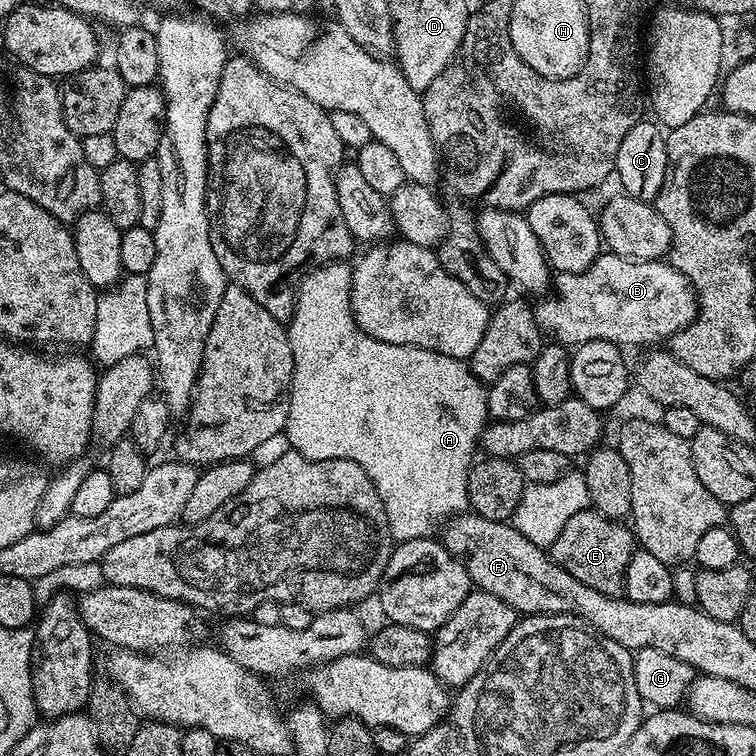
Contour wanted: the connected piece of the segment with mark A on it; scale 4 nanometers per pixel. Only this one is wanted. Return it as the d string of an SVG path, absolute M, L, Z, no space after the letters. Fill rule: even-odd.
M333 262L313 267L301 279L296 289L296 305L291 320L286 324L290 338L290 350L294 358L292 371L292 393L290 394L290 410L288 411L288 427L286 437L293 449L301 452L310 460L349 459L356 462L369 475L370 482L378 492L378 497L385 507L389 524L389 534L393 541L422 540L433 535L432 532L441 527L449 518L460 515L468 508L468 471L472 468L474 457L478 452L480 434L484 425L489 423L488 389L478 379L465 361L450 358L446 354L438 354L434 350L415 348L414 346L398 346L390 342L382 342L367 334L357 326L352 313L352 268L344 262Z

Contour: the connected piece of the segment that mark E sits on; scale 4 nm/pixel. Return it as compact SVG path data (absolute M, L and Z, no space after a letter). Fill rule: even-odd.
M585 510L574 514L574 518L570 518L570 522L566 522L566 526L562 526L562 534L558 534L558 538L554 538L550 555L552 561L558 566L562 566L570 574L574 574L574 578L578 578L578 582L586 582L586 586L607 596L620 596L624 591L626 566L630 562L633 551L634 533L627 523L606 518L601 512L595 510Z

